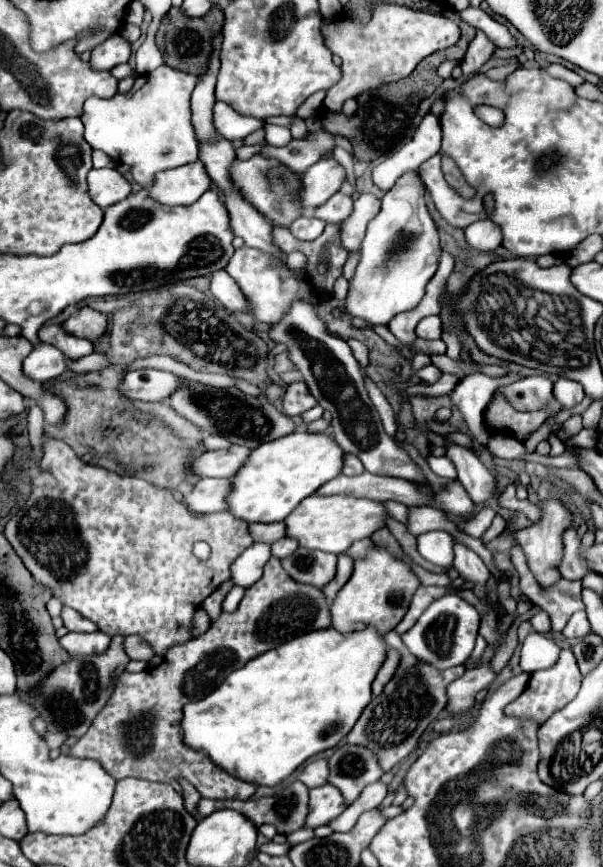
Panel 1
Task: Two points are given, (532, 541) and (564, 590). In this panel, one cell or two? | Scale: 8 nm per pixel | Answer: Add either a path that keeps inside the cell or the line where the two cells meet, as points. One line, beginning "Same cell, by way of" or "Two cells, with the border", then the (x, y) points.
Two cells, with the border (519, 546), (522, 548), (528, 567), (534, 574), (540, 587), (553, 587), (558, 581), (563, 579)

